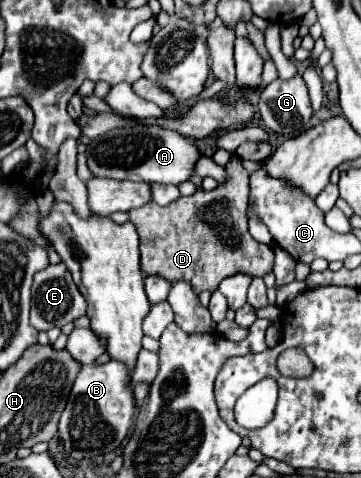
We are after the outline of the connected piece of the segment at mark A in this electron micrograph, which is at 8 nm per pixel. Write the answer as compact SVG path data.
M135 126L135 128L115 128L97 136L87 146L89 170L99 178L151 182L151 184L183 184L195 174L195 164L203 156L199 146L175 130L165 130L159 126Z

